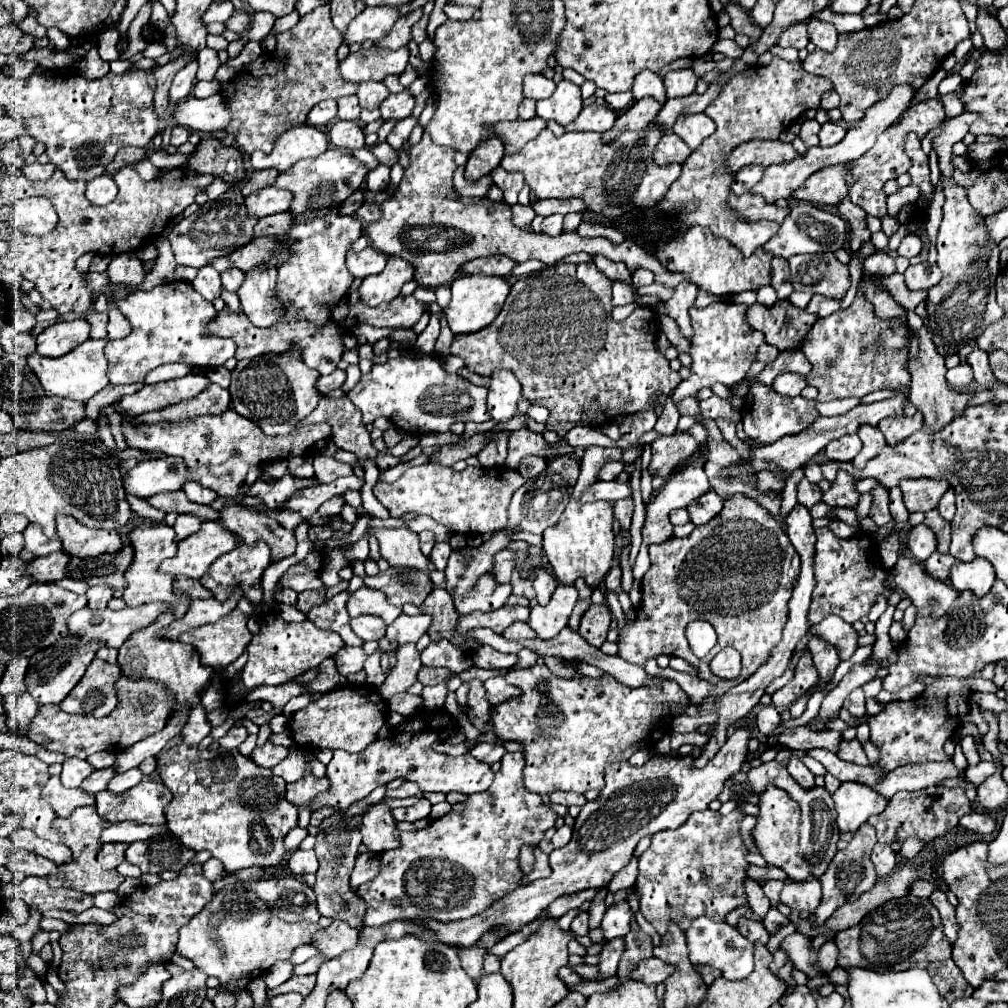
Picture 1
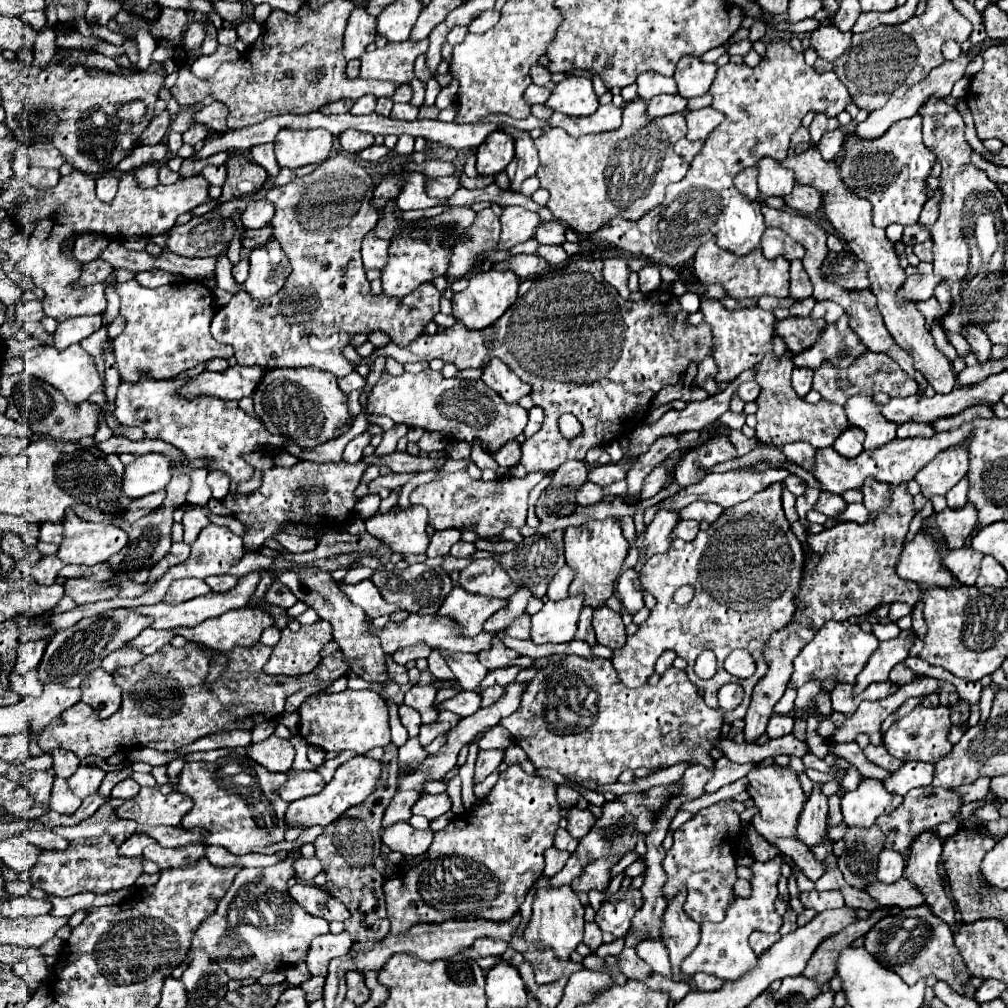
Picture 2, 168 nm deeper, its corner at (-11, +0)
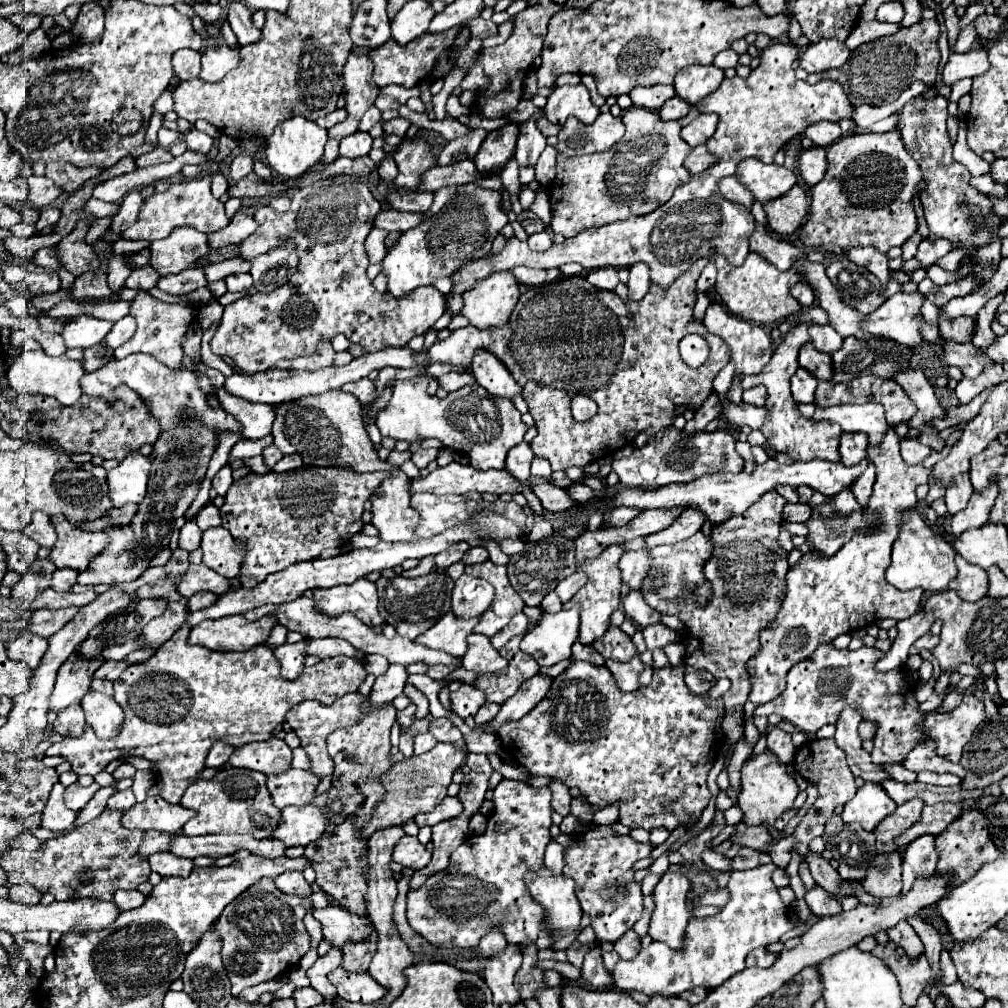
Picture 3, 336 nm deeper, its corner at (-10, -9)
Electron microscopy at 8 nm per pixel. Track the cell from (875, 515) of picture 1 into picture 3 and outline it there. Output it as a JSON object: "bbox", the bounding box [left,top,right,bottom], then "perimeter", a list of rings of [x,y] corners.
{"bbox":[851,462,875,506],"perimeter":[[[869,462],[869,468],[863,472],[863,476],[859,476],[855,480],[855,486],[851,486],[851,492],[855,494],[861,506],[867,506],[871,492],[873,492],[873,482],[875,482],[875,466]]]}

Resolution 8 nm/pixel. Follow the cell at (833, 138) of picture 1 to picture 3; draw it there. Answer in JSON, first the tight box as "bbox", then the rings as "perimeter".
{"bbox":[797,146,827,186],"perimeter":[[[821,146],[803,150],[797,158],[797,170],[807,186],[815,186],[827,172],[827,150]]]}

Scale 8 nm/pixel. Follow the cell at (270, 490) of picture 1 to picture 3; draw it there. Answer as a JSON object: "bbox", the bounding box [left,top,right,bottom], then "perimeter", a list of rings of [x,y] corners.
{"bbox":[221,466,387,588],"perimeter":[[[301,466],[285,474],[269,472],[261,476],[249,472],[239,482],[233,482],[221,506],[221,520],[243,546],[241,586],[253,588],[267,574],[301,560],[313,560],[323,548],[343,546],[351,534],[361,532],[363,504],[383,478],[387,474],[355,474],[355,470],[339,470],[333,466]]]}

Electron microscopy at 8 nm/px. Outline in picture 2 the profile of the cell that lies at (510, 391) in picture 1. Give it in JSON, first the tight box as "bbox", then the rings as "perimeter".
{"bbox":[482,359,530,403],"perimeter":[[[490,359],[484,365],[482,381],[508,403],[518,403],[524,395],[530,395],[530,385],[520,381],[520,377],[500,359]]]}

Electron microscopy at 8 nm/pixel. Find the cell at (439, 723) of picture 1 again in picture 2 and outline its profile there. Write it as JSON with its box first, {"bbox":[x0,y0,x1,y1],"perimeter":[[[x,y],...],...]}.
{"bbox":[286,757,380,827],"perimeter":[[[354,757],[346,763],[342,763],[336,773],[334,779],[316,795],[312,797],[302,797],[300,801],[292,801],[286,809],[286,823],[288,827],[314,827],[314,825],[330,825],[332,821],[336,821],[344,811],[348,811],[350,807],[362,803],[372,789],[376,787],[376,781],[380,777],[380,761],[376,759],[368,759],[368,757]]]}

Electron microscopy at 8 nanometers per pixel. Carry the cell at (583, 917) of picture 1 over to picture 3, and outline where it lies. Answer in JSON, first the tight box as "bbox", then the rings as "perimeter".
{"bbox":[581,946,613,988],"perimeter":[[[595,946],[585,954],[585,962],[583,962],[581,974],[583,974],[583,980],[593,988],[605,988],[607,984],[613,982],[613,978],[609,976],[609,972],[603,966],[601,946]]]}

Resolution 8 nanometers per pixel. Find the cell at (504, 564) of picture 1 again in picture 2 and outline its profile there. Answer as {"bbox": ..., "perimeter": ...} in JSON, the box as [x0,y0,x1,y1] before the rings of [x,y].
{"bbox":[458,559,516,599],"perimeter":[[[494,559],[472,561],[468,567],[460,571],[458,585],[468,593],[500,599],[506,599],[516,589],[514,581]]]}

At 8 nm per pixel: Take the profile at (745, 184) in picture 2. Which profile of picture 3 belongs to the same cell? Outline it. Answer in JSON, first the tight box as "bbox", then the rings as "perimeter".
{"bbox":[719,176,755,210],"perimeter":[[[727,176],[727,178],[719,180],[719,190],[721,190],[721,194],[723,194],[727,200],[737,202],[737,204],[743,204],[747,210],[751,210],[753,202],[755,202],[753,194],[751,194],[751,192],[739,182],[739,178],[735,178],[735,176]]]}

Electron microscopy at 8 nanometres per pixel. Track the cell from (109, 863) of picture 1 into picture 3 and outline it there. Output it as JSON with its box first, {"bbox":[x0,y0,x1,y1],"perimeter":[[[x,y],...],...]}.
{"bbox":[139,830,173,858],"perimeter":[[[149,830],[143,836],[143,842],[139,846],[139,854],[143,858],[147,858],[155,852],[165,852],[165,850],[169,850],[169,840],[171,838],[173,838],[173,834],[163,834],[163,832],[157,832],[157,830]]]}

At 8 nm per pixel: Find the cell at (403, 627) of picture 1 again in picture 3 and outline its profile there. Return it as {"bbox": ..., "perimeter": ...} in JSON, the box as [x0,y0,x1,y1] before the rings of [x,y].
{"bbox":[371,664,407,704],"perimeter":[[[389,664],[387,672],[383,676],[375,678],[373,690],[371,690],[371,702],[383,704],[391,702],[395,696],[403,694],[403,686],[407,682],[407,670],[403,664]]]}

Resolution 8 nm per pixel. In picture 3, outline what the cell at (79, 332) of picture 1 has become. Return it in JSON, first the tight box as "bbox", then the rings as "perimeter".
{"bbox":[61,316,113,348],"perimeter":[[[79,316],[65,326],[61,336],[67,348],[91,348],[107,336],[111,326],[113,322],[107,320],[99,320],[93,316]]]}

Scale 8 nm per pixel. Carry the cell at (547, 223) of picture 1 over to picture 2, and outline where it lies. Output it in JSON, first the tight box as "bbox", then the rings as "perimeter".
{"bbox":[534,221,566,245],"perimeter":[[[542,221],[536,227],[534,239],[542,245],[564,245],[566,237],[564,237],[564,223],[560,221]]]}

